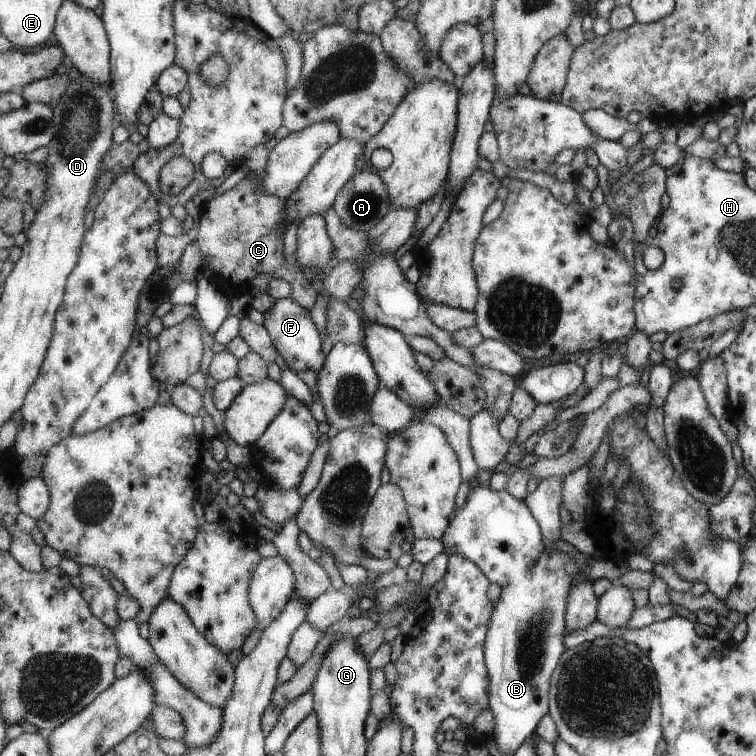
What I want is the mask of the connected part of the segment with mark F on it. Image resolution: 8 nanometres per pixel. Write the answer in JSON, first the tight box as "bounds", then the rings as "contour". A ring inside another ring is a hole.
{"bounds":[262,297,325,378],"contour":[[[290,297],[277,300],[264,312],[262,326],[271,338],[274,350],[283,357],[287,367],[293,372],[313,371],[315,378],[324,365],[325,356],[321,352],[323,337],[312,322],[308,310],[293,302]]]}

